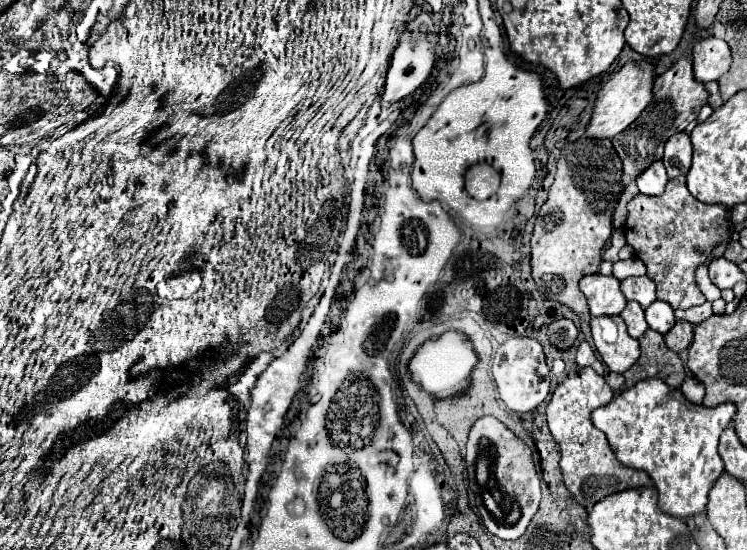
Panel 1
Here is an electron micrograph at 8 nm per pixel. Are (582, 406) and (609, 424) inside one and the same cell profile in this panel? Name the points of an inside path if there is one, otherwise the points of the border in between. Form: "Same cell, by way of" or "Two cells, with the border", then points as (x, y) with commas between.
Two cells, with the border (616, 394), (610, 403), (595, 409), (591, 413), (591, 421), (599, 431), (602, 431), (607, 436), (615, 457), (623, 465), (631, 469), (640, 470)

